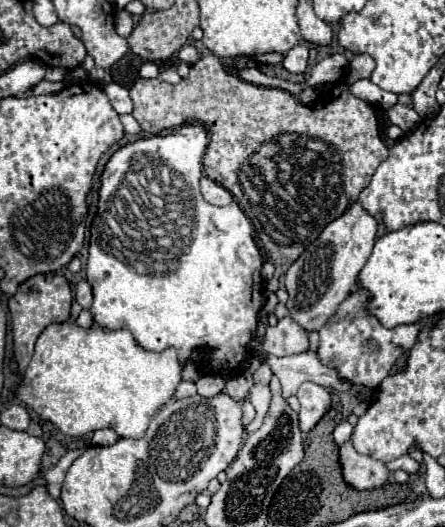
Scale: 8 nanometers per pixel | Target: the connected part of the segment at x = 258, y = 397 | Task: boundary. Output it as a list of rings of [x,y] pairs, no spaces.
[[[254,384],[254,386],[250,388],[250,402],[252,402],[254,408],[256,408],[256,418],[254,418],[252,424],[246,426],[246,432],[254,432],[256,428],[260,428],[260,424],[264,422],[264,416],[266,416],[266,412],[268,412],[270,398],[272,398],[272,394],[270,394],[270,388],[268,388],[268,386],[256,386],[256,384]]]

